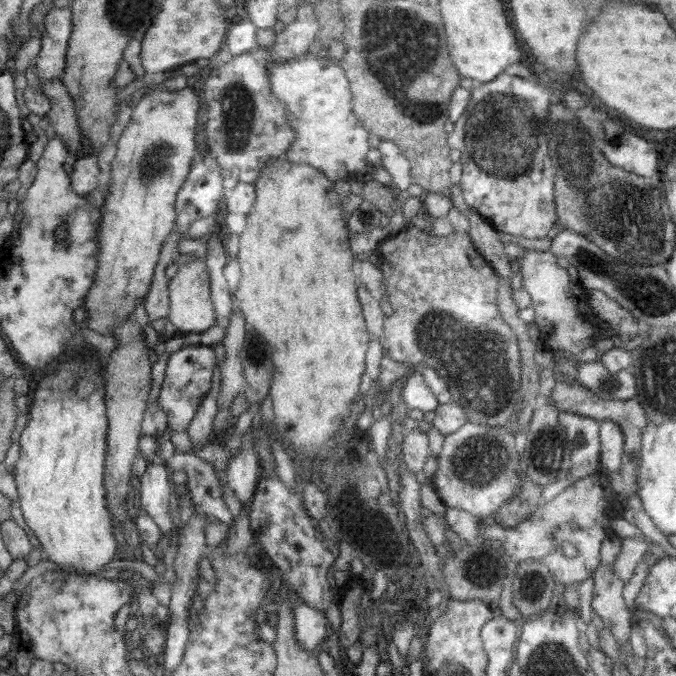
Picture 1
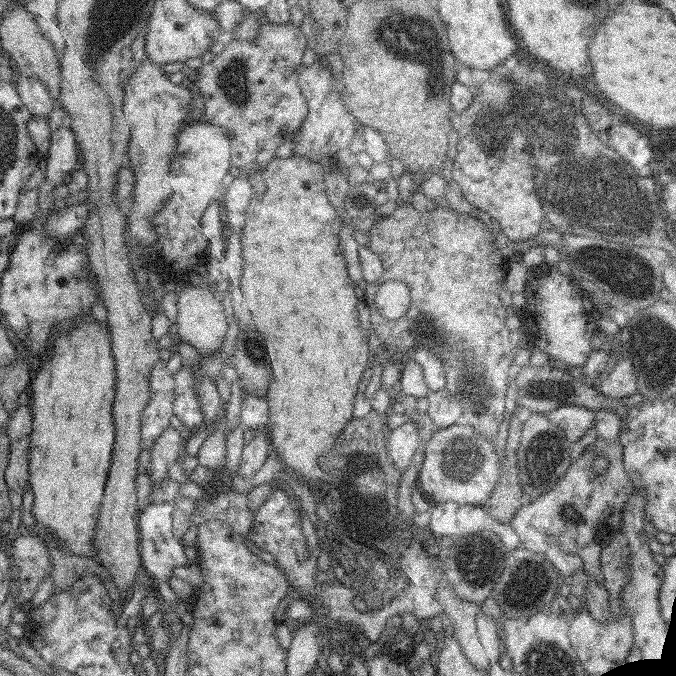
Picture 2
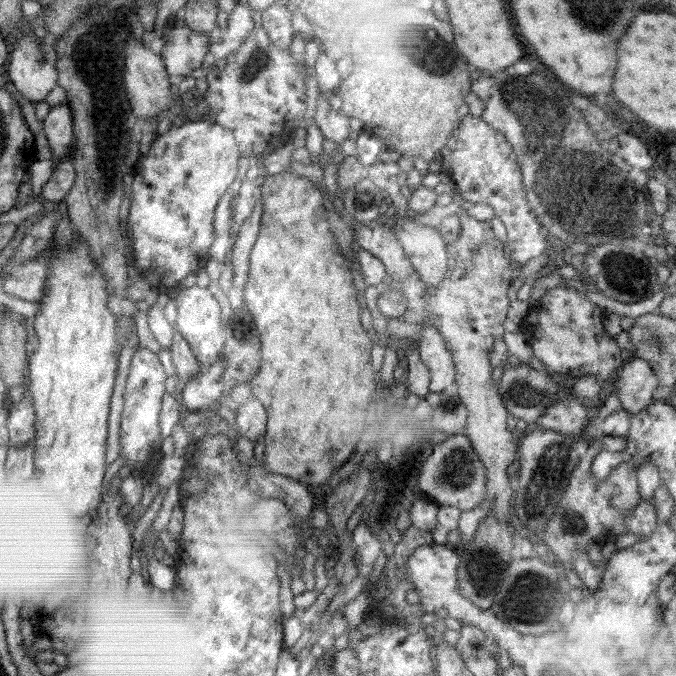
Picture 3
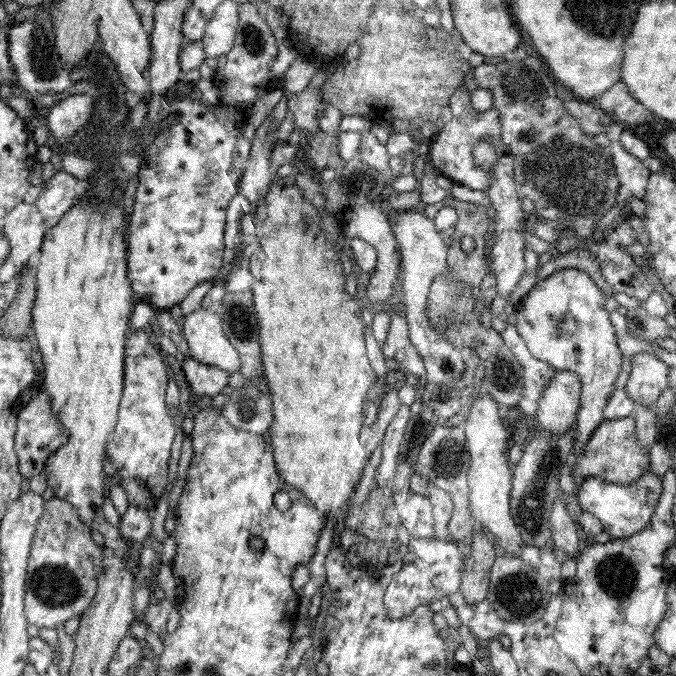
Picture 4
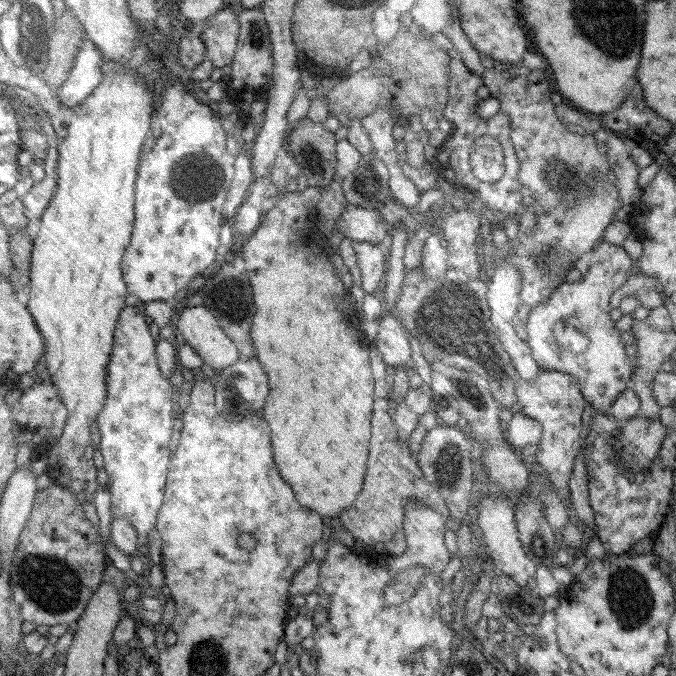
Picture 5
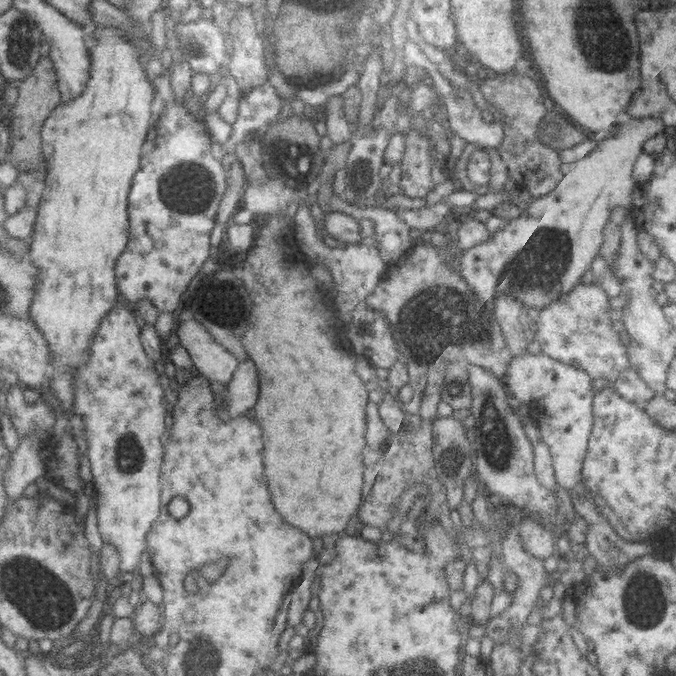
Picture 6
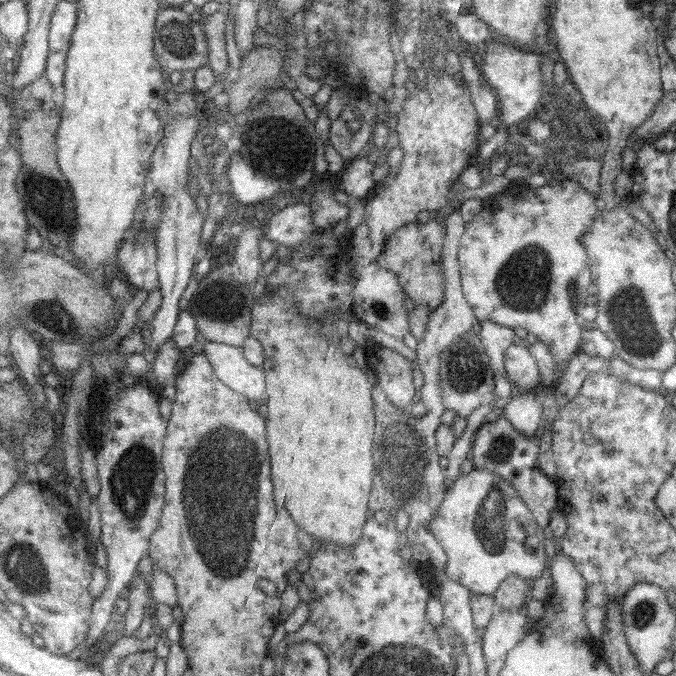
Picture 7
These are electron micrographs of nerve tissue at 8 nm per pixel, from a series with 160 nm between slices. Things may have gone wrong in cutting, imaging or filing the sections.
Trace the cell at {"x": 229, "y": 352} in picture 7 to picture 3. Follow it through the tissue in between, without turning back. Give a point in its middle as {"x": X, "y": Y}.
{"x": 198, "y": 316}

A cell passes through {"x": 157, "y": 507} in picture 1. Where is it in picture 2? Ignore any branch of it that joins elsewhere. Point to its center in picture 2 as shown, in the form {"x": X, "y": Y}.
{"x": 168, "y": 447}

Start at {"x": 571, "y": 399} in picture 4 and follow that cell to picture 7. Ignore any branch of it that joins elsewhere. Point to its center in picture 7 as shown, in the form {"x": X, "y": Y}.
{"x": 519, "y": 367}

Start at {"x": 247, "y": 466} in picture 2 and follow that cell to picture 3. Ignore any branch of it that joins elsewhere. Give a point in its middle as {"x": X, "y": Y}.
{"x": 251, "y": 419}

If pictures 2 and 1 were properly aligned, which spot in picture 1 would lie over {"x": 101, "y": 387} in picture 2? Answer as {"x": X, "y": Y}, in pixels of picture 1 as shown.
{"x": 96, "y": 380}

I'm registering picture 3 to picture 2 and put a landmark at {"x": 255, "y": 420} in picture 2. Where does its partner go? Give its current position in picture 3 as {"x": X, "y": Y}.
{"x": 250, "y": 413}

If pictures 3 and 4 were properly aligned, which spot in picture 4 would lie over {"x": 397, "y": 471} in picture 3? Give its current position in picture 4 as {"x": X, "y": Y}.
{"x": 392, "y": 462}

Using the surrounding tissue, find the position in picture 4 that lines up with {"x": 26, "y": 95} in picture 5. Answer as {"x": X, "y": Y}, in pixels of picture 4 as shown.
{"x": 31, "y": 104}

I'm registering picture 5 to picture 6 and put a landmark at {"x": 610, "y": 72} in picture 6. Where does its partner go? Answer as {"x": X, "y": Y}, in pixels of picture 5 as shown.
{"x": 617, "y": 62}

